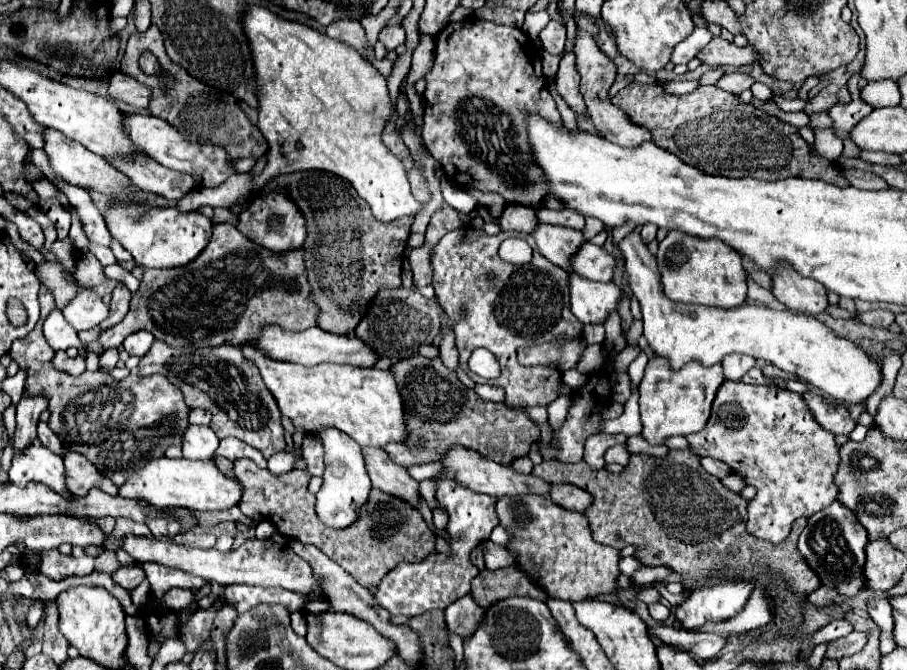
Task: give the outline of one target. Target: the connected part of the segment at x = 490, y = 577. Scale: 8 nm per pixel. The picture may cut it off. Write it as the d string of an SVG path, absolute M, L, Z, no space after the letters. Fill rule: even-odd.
M507 566L495 572L491 570L479 572L473 580L471 590L473 590L473 600L483 608L489 608L499 600L513 598L513 596L527 596L527 598L537 598L537 600L549 598L517 566Z

